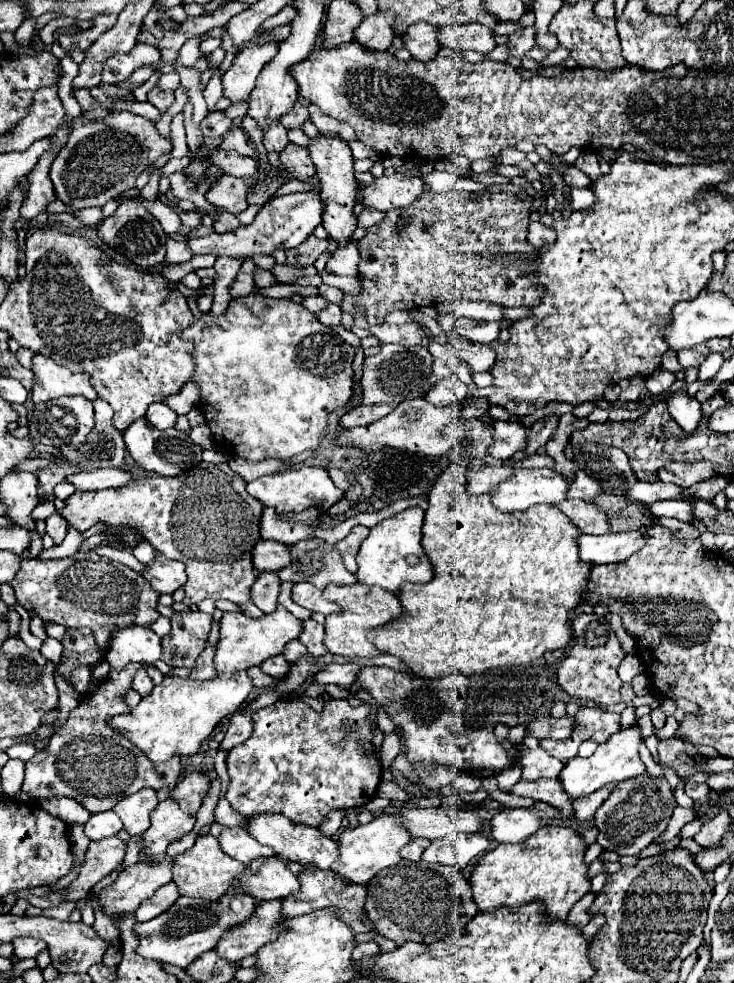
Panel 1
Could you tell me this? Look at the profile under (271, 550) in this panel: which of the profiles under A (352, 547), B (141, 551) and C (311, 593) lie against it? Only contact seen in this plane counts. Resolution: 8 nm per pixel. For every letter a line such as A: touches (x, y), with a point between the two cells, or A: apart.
A: apart
B: apart
C: apart

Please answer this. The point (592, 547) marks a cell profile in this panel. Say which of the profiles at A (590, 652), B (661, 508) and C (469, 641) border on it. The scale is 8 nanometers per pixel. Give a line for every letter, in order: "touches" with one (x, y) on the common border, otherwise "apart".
A: apart
B: apart
C: touches (578, 553)

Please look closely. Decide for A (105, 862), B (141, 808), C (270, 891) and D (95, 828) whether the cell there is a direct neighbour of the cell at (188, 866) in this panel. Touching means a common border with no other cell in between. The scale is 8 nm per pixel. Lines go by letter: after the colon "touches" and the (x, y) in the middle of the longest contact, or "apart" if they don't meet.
A: apart
B: apart
C: touches (241, 874)
D: apart

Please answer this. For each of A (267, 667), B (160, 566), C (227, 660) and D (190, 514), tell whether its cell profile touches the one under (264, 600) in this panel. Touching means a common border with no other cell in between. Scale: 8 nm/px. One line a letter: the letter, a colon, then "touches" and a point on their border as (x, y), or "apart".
A: apart
B: apart
C: touches (272, 611)
D: touches (252, 599)

